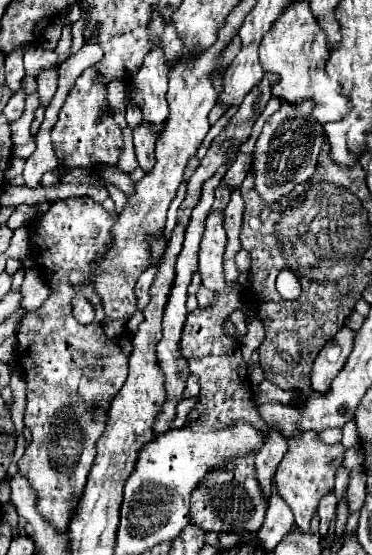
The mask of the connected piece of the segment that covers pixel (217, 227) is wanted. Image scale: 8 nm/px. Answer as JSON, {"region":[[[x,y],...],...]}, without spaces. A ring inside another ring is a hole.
{"region":[[[210,212],[206,218],[206,230],[202,234],[200,252],[198,252],[198,270],[202,276],[202,286],[210,290],[224,288],[224,272],[222,272],[222,256],[226,246],[224,232],[224,216],[222,212]]]}

